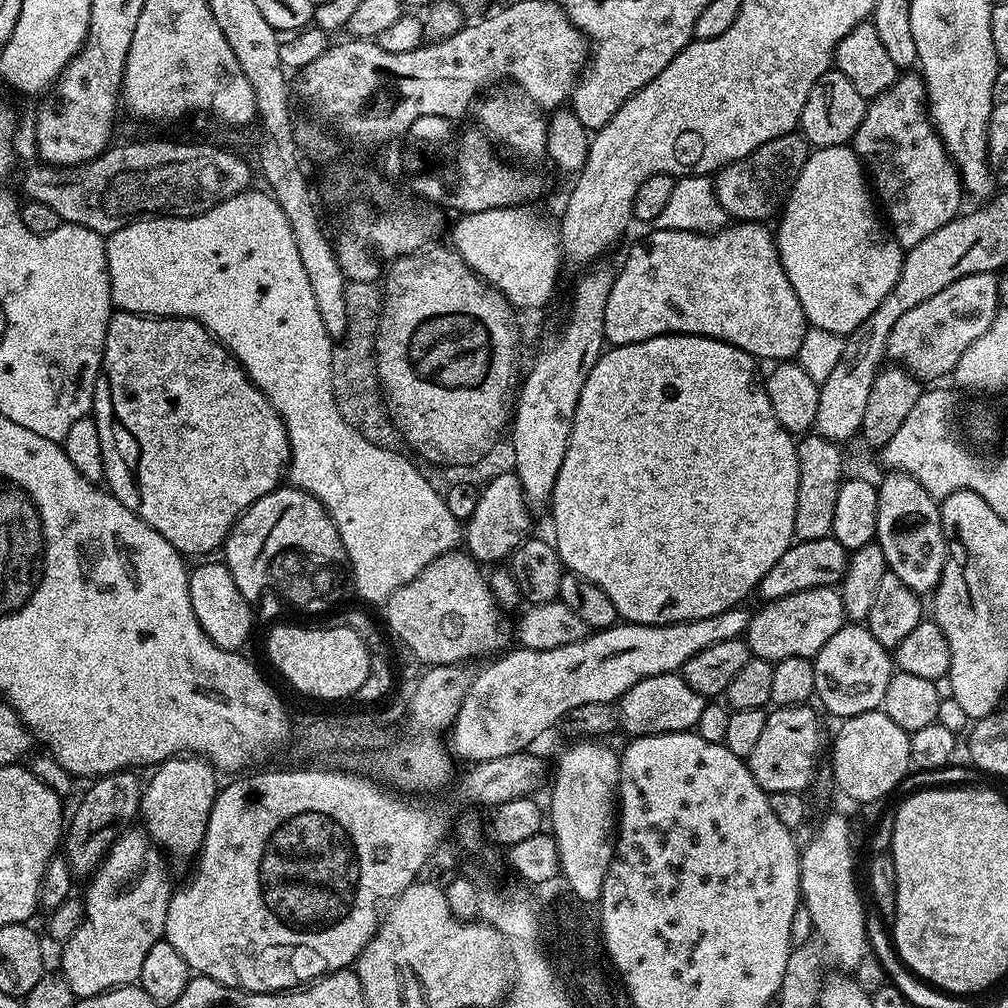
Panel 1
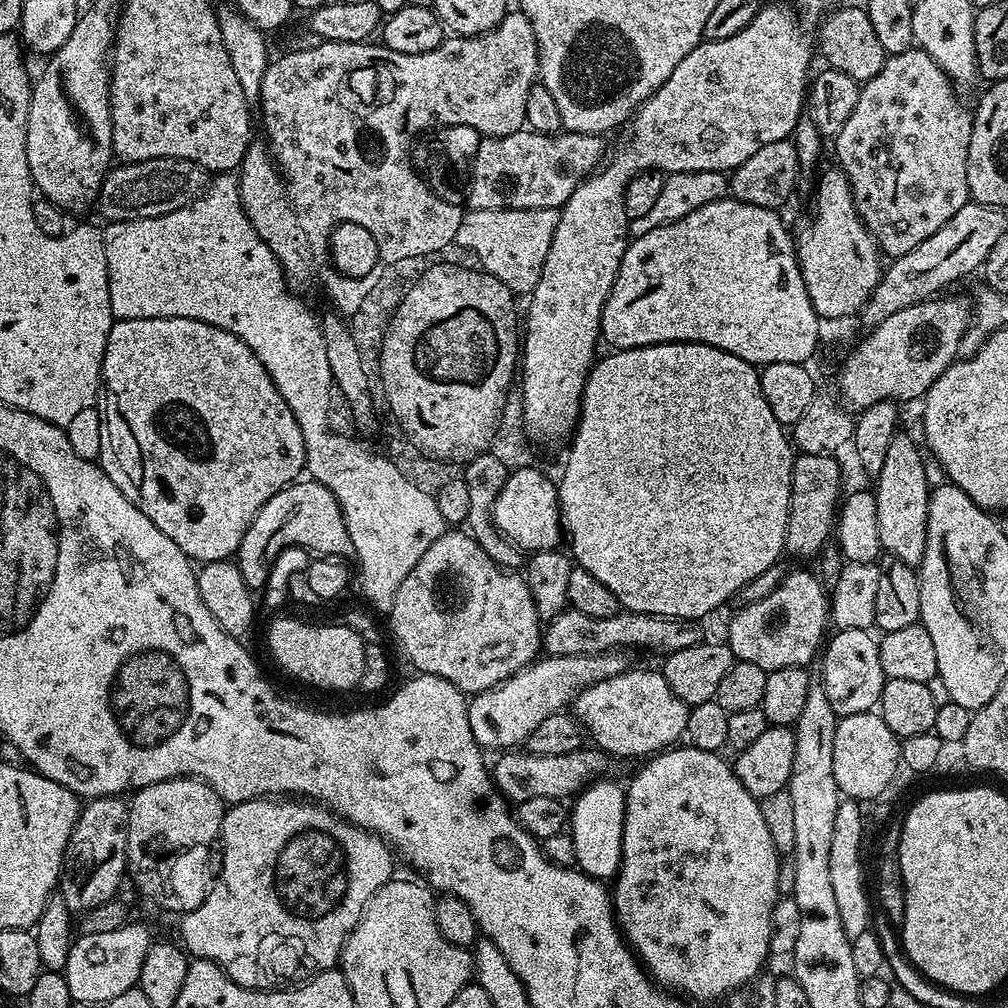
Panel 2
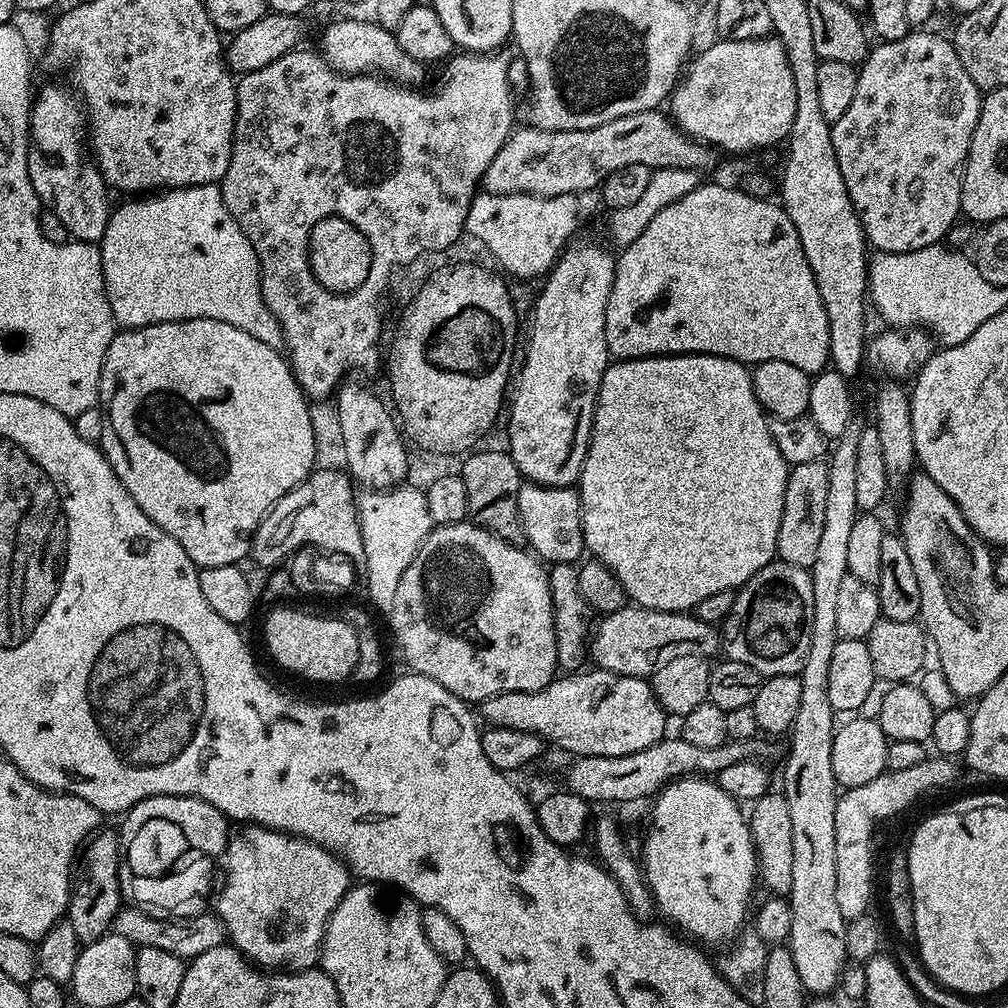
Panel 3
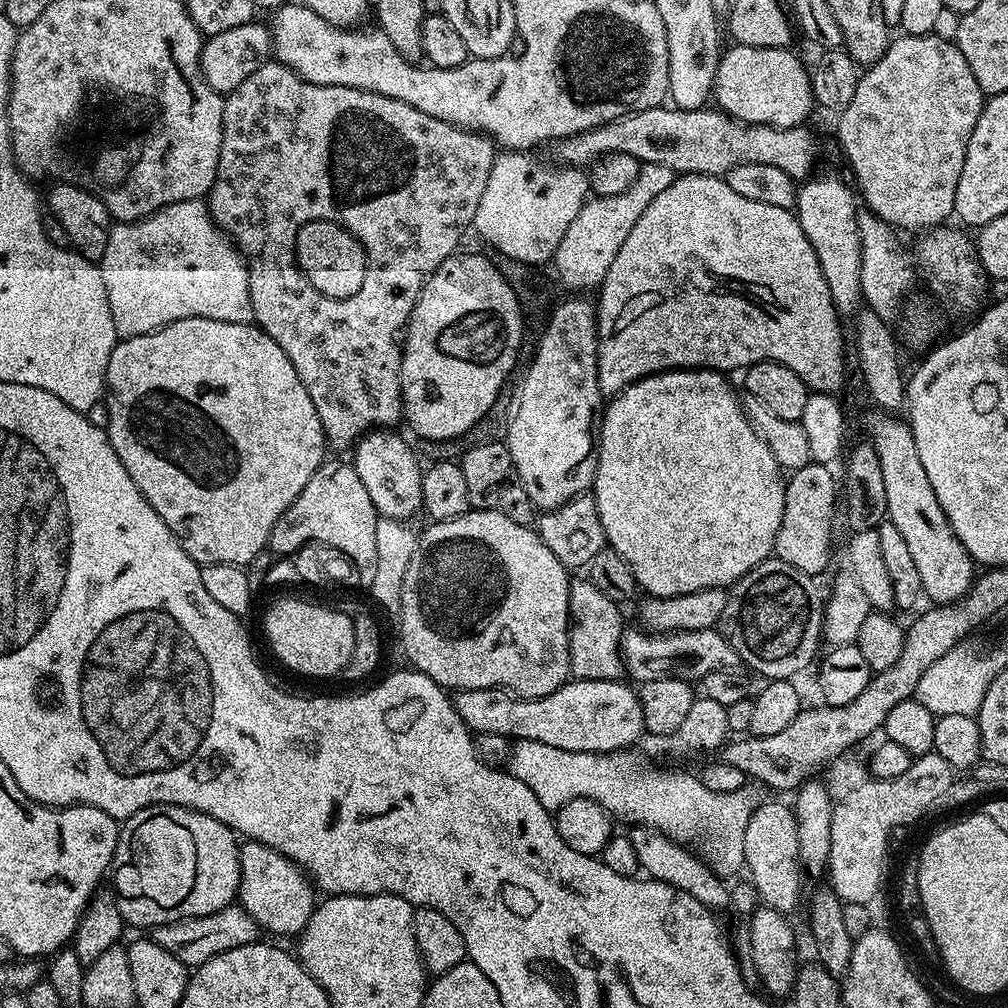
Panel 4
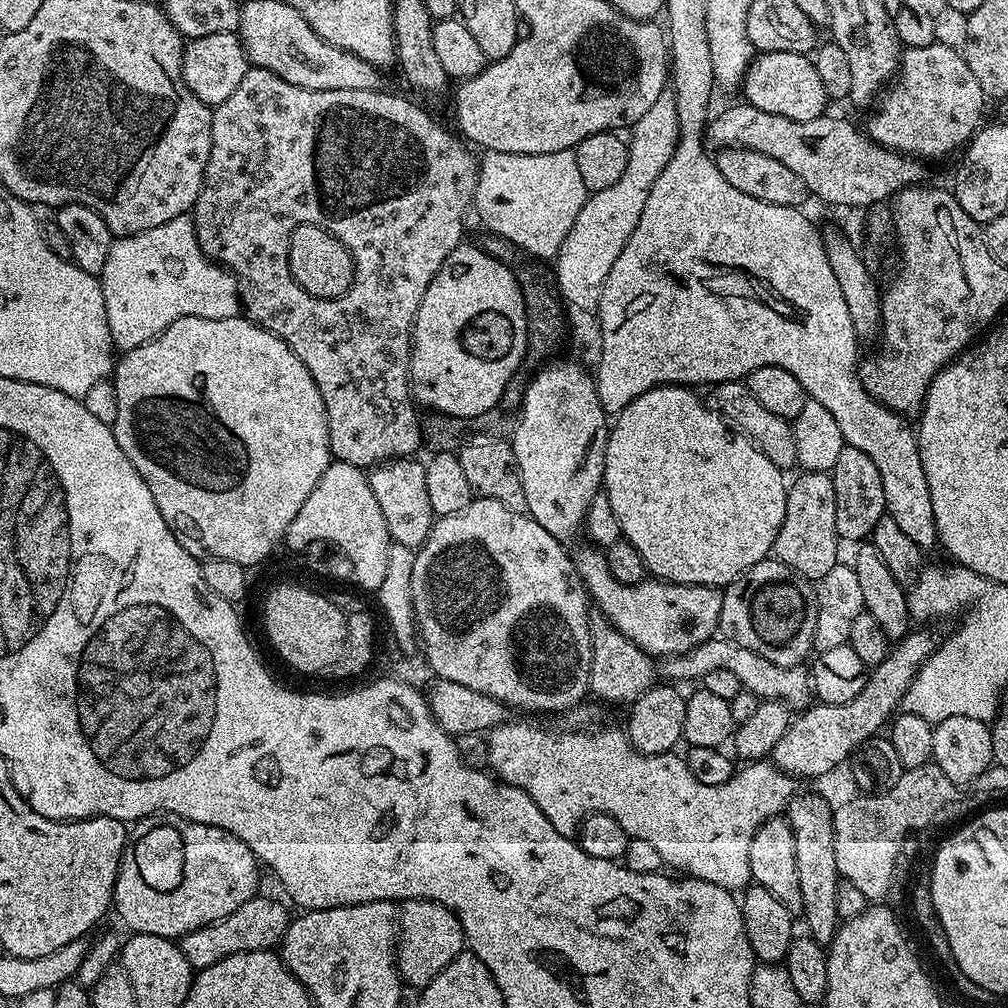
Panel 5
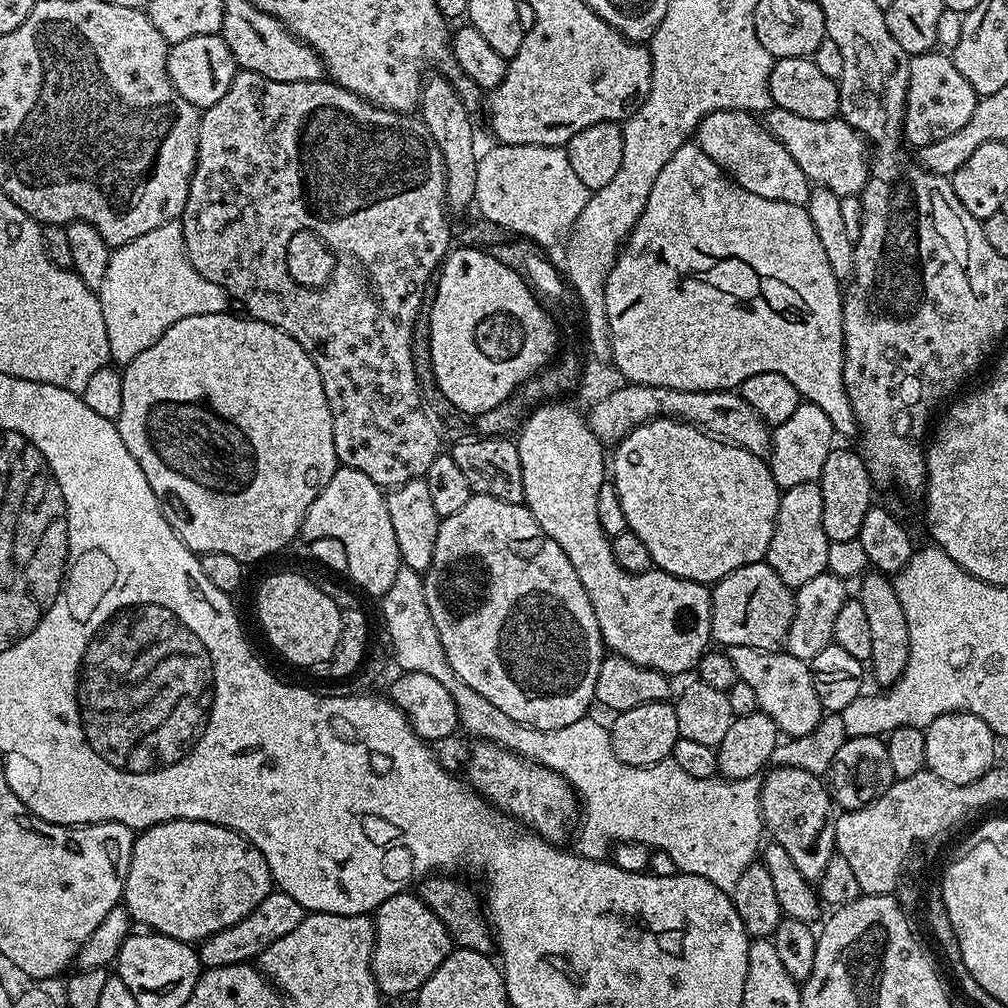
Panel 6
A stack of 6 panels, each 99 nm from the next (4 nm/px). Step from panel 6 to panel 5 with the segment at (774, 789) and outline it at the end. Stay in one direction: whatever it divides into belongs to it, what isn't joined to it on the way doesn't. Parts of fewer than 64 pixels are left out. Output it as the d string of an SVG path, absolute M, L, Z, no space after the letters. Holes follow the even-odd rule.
M812 790L793 796L786 809L786 819L794 834L794 859L798 861L798 883L802 890L802 919L807 935L819 944L829 945L841 923L837 909L837 886L842 879L834 859L834 809Z

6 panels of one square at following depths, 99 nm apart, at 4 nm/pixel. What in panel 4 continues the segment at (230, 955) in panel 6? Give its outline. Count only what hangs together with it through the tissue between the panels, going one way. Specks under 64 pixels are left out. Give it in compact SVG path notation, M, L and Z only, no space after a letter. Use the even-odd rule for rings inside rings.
M233 902L228 907L214 914L195 916L189 920L176 920L173 924L163 924L151 929L150 938L162 946L162 950L170 950L178 962L182 962L195 970L202 967L210 958L218 954L226 954L226 950L234 950L238 946L257 943L261 939L262 929L250 918L250 914L239 903Z

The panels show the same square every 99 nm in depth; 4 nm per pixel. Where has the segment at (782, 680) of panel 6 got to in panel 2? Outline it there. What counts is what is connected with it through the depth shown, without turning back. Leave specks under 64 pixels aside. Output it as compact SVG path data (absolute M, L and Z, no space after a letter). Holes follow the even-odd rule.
M570 606L565 608L562 614L552 617L542 628L542 648L549 656L589 656L599 652L610 652L613 650L625 650L624 648L649 648L652 652L667 654L677 652L686 646L694 646L701 643L699 623L690 620L672 620L669 616L647 616L641 612L630 612L621 610L610 618L586 618L578 610Z

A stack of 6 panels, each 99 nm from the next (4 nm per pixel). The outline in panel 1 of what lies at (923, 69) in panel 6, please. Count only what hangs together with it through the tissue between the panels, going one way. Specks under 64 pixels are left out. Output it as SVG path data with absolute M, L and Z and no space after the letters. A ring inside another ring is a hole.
M912 70L905 71L897 75L890 90L875 96L865 107L862 126L858 126L858 130L852 135L850 146L864 165L870 187L883 215L889 221L893 220L890 231L901 248L907 250L918 246L922 238L930 238L934 230L956 219L961 211L960 199L965 199L966 193L964 185L960 183L960 172L956 169L956 163L948 155L946 146L936 133L932 118L928 114L928 91L924 88L923 75Z

